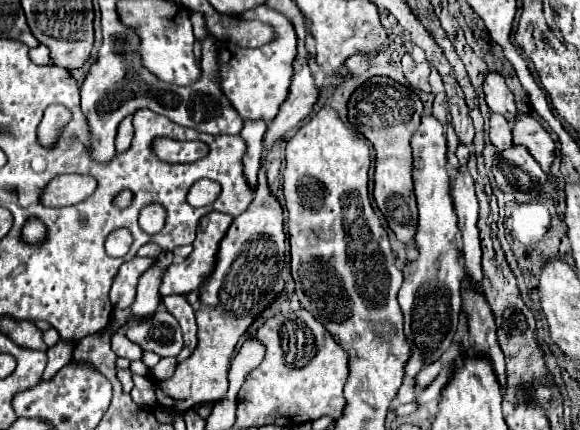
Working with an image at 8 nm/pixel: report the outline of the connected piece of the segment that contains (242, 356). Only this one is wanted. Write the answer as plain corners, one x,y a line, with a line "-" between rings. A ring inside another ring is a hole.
246,338
242,348
238,350
236,358
230,364
230,388
228,388
226,400
232,400
232,402
236,400
246,374
252,368
256,368
262,362
262,358
264,358
264,346
254,338

